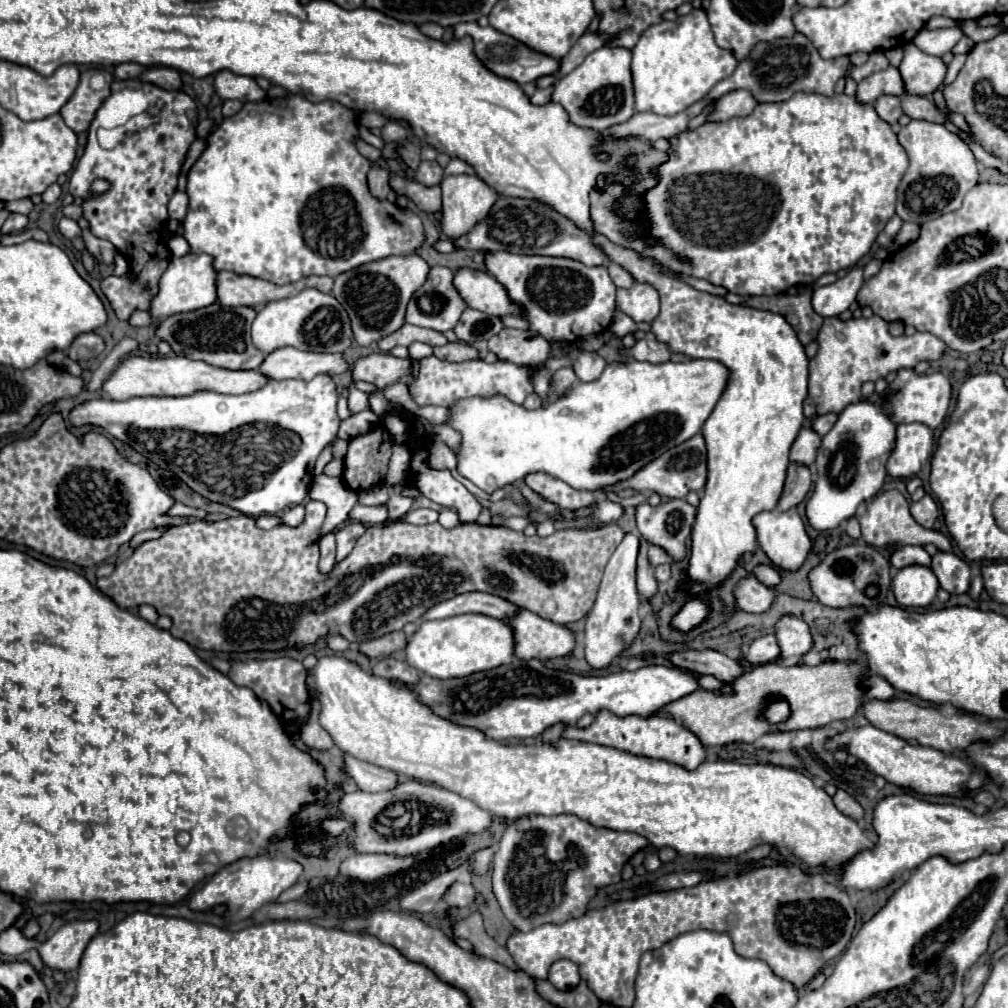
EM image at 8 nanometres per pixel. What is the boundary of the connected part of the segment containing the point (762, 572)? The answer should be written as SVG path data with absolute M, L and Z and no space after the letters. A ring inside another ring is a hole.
M758 566L754 570L754 576L768 588L774 588L780 582L780 574L778 574L778 570L774 566Z

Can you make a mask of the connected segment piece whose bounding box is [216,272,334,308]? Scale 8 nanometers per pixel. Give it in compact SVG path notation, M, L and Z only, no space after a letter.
M234 272L216 274L216 302L222 306L264 306L272 300L282 300L296 296L306 288L318 288L320 292L330 292L334 280L330 276L308 276L298 282L278 286L260 278L240 276Z

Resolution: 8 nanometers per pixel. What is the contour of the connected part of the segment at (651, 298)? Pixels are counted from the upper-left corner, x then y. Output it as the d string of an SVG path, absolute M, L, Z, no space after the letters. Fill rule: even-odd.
M636 282L636 286L624 290L618 288L616 308L628 314L634 322L652 322L660 312L660 294L652 284Z

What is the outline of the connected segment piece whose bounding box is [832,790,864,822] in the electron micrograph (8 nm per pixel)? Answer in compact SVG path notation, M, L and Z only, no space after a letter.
M838 790L838 792L836 792L836 796L834 796L832 800L834 800L836 808L838 808L842 814L846 814L846 816L850 816L850 818L854 818L854 820L858 820L858 822L864 818L864 810L862 810L860 802L858 802L858 800L854 800L846 790Z

